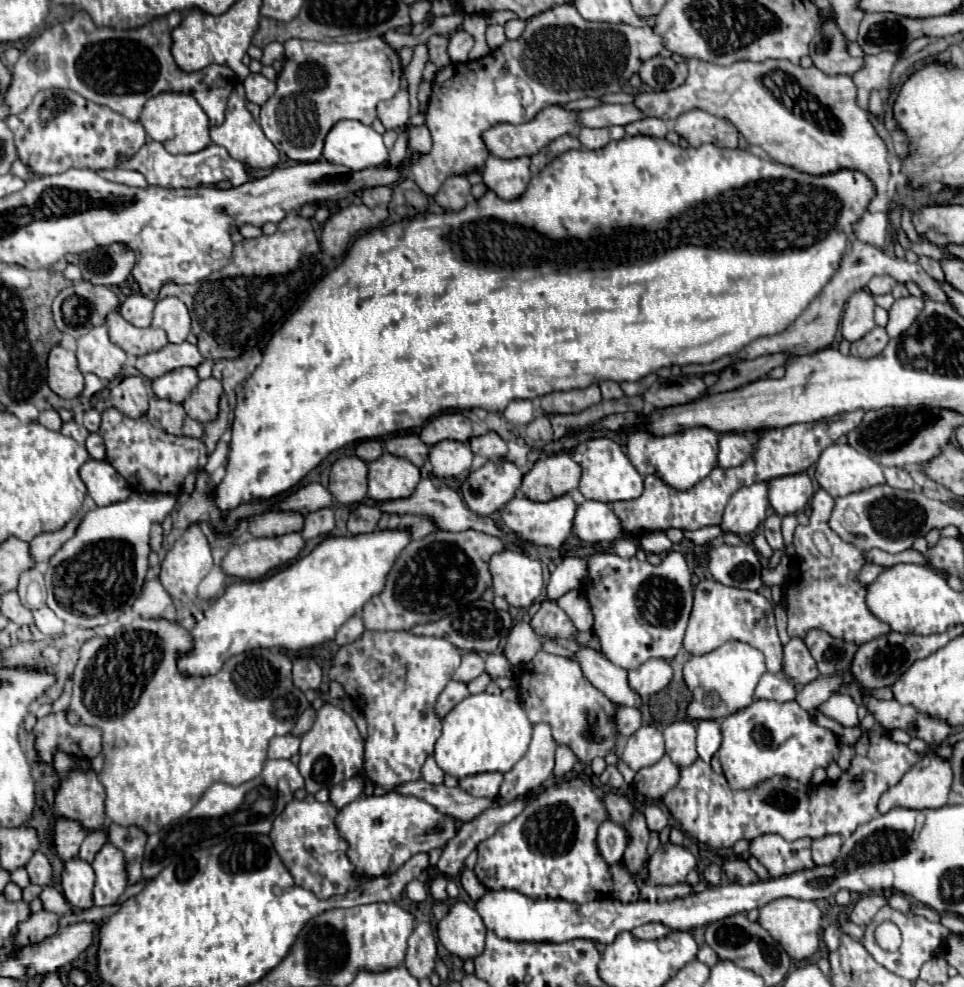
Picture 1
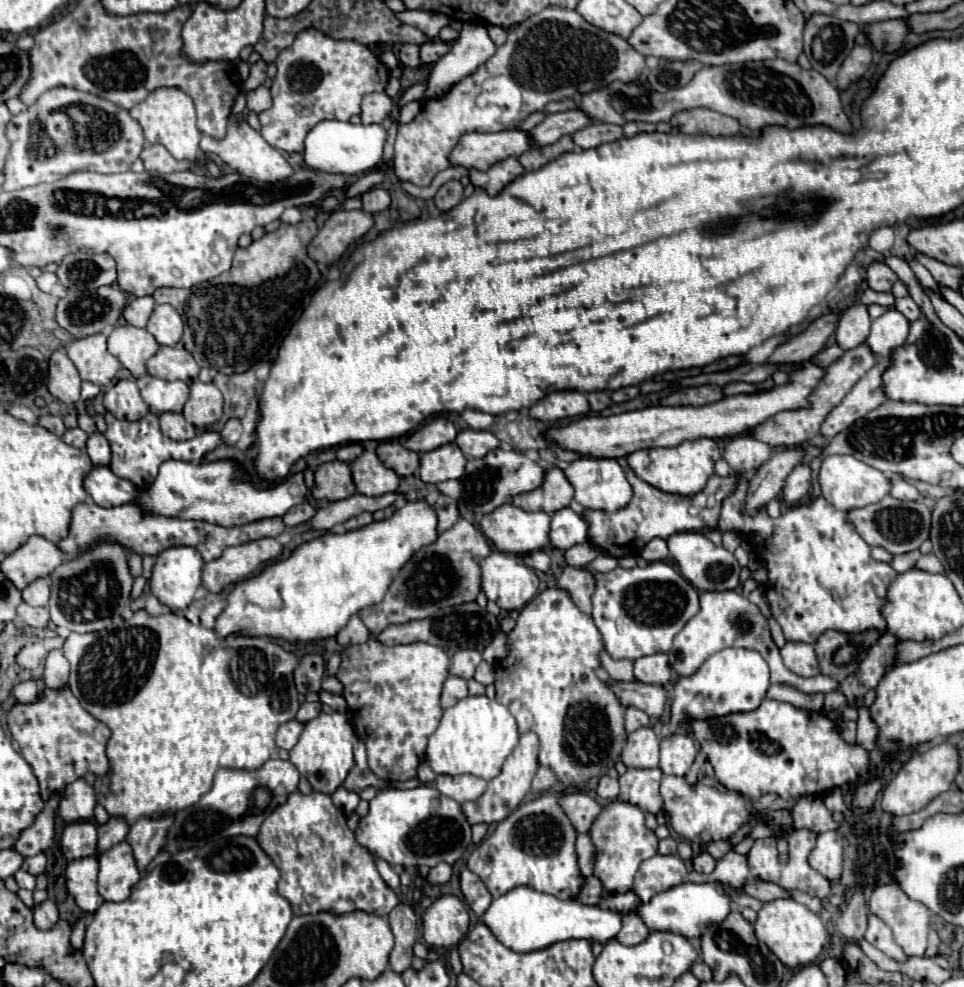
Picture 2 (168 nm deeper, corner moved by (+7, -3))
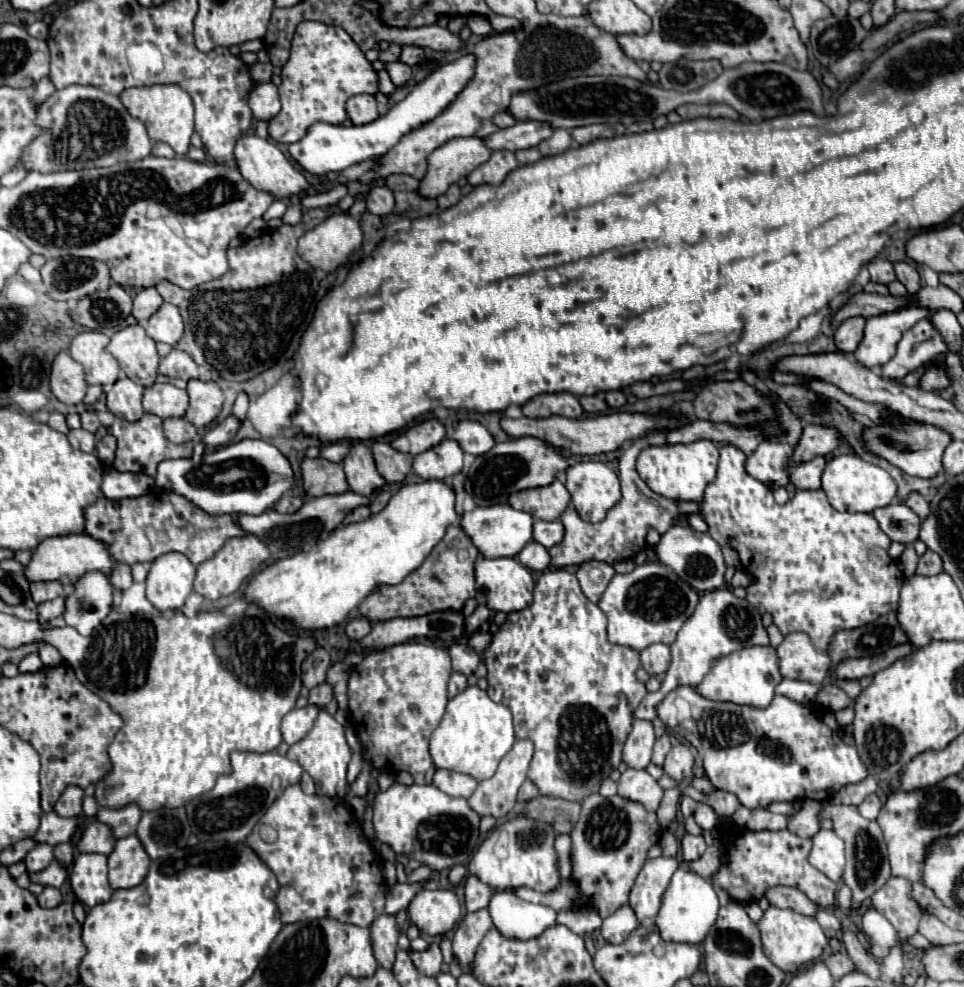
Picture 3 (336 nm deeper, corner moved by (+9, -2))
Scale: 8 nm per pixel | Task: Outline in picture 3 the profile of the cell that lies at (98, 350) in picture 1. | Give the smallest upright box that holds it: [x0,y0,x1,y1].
[69,331,117,385]

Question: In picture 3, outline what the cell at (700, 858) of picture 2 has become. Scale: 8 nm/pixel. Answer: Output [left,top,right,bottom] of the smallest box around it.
[681,835,707,863]

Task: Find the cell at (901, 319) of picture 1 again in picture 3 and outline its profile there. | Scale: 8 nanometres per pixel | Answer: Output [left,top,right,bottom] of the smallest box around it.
[855,307,933,367]

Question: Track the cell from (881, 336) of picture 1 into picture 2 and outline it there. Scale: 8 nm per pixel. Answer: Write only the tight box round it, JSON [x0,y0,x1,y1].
[745,344,877,446]

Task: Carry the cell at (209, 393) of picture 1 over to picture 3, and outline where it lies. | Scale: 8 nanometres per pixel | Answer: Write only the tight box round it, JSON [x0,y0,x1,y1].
[185,379,223,427]

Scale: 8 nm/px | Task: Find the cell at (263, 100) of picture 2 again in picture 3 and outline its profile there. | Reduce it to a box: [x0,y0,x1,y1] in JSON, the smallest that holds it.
[249,83,281,121]

